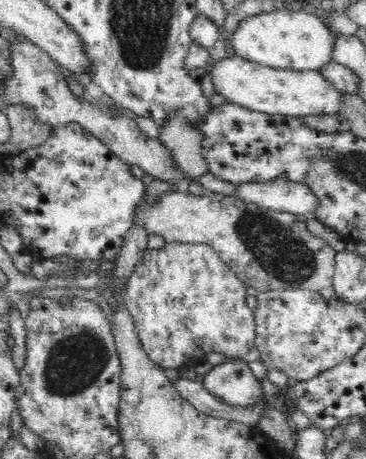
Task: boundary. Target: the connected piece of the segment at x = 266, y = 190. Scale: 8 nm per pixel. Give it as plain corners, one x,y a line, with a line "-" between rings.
275,179
268,183
245,182
237,185
237,195
233,198
257,204
260,208
289,212
295,216
311,216
321,207
319,198
305,183

